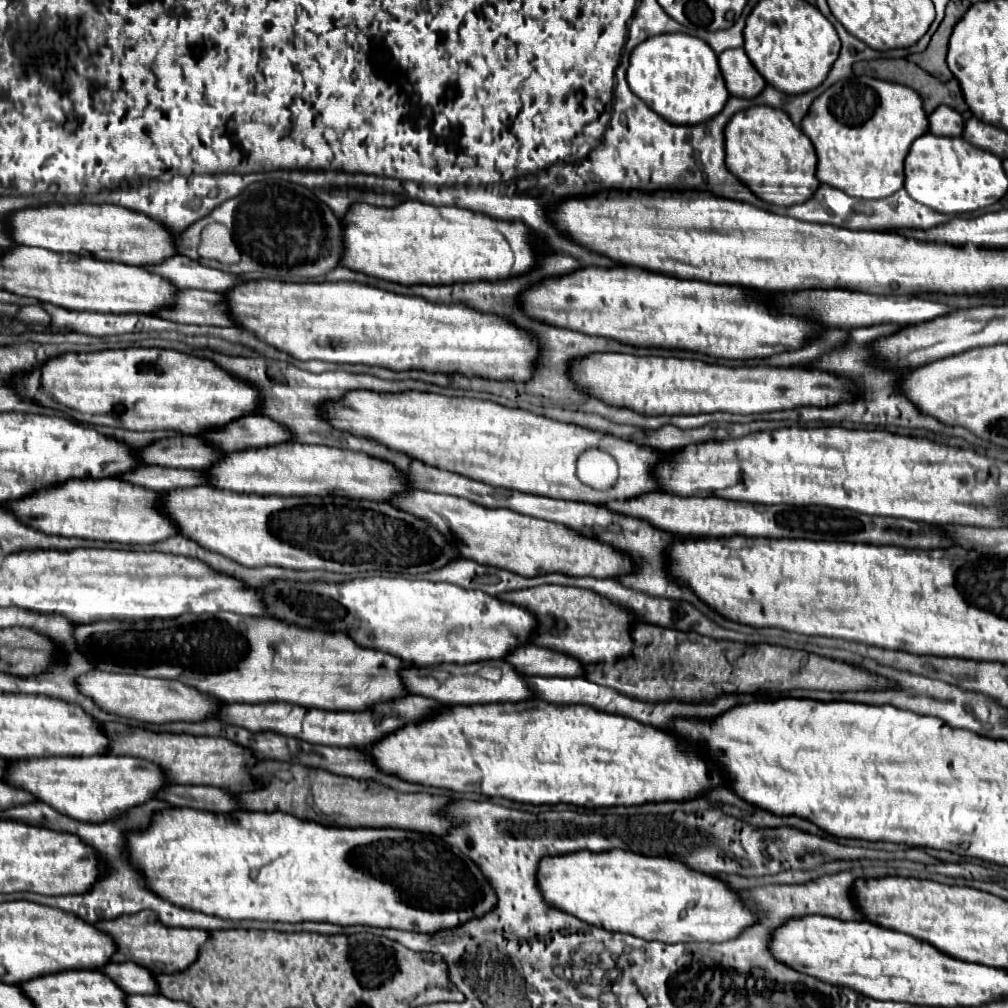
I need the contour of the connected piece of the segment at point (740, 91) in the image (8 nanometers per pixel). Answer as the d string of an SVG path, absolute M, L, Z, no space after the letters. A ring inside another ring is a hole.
M731 48L719 54L719 66L731 96L753 98L765 88L765 80L749 62L743 48Z

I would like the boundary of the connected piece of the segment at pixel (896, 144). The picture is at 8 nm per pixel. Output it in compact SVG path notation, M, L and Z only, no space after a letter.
M851 76L813 100L801 122L817 152L817 180L855 198L887 198L903 188L903 160L915 138L929 130L921 96L907 86Z

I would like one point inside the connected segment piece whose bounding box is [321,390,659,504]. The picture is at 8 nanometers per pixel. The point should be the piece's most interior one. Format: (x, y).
(507, 447)

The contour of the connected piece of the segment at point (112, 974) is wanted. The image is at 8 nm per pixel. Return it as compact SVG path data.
M109 962L101 966L99 972L105 972L125 994L155 994L157 992L153 974L133 962L121 962L121 964Z

